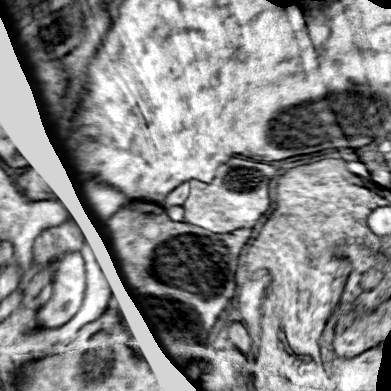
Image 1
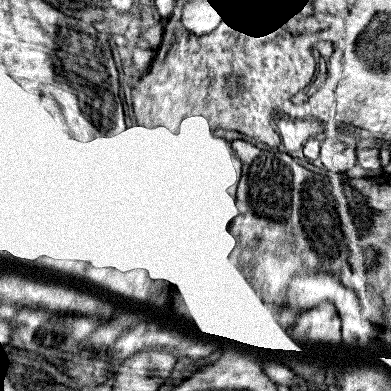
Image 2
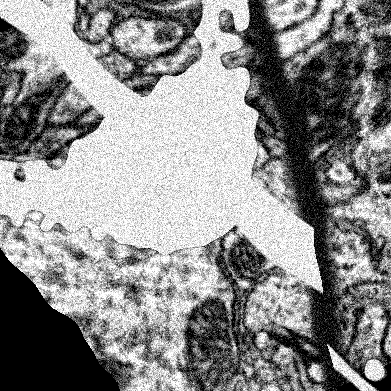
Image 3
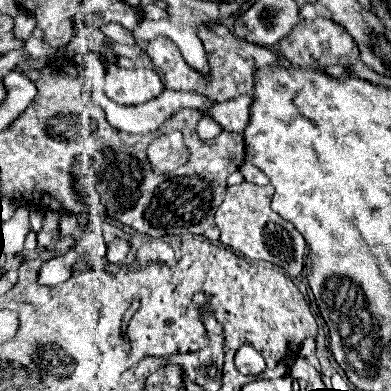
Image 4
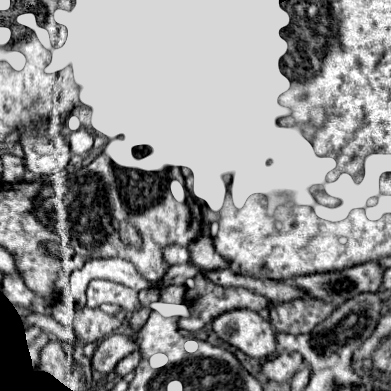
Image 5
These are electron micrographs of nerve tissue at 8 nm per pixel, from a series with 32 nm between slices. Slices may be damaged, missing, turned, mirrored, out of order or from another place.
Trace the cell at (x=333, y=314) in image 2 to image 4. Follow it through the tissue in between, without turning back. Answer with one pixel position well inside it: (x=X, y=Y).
(x=134, y=86)

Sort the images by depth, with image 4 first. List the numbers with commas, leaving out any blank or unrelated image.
4, 1, 3, 5, 2

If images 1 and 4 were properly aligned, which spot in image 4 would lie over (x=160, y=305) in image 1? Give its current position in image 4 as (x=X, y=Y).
(x=134, y=184)

